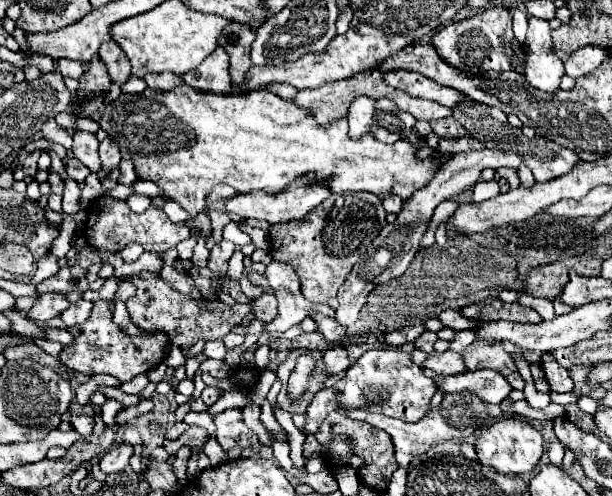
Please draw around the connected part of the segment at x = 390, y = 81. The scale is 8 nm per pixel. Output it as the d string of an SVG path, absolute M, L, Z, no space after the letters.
M389 71L383 75L383 81L395 89L405 91L411 97L421 97L421 99L431 99L437 101L445 107L453 107L461 101L459 93L455 93L455 89L443 87L439 83L435 83L433 79L421 75L421 73L413 73L413 71Z

